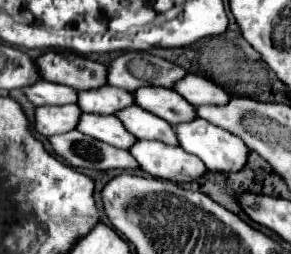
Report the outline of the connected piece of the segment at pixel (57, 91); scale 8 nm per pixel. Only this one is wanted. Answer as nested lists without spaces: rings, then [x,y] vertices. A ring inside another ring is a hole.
[[[36,80],[36,84],[30,84],[24,88],[26,98],[34,106],[46,106],[46,104],[70,104],[76,102],[76,92],[70,86],[46,82],[46,80]]]

